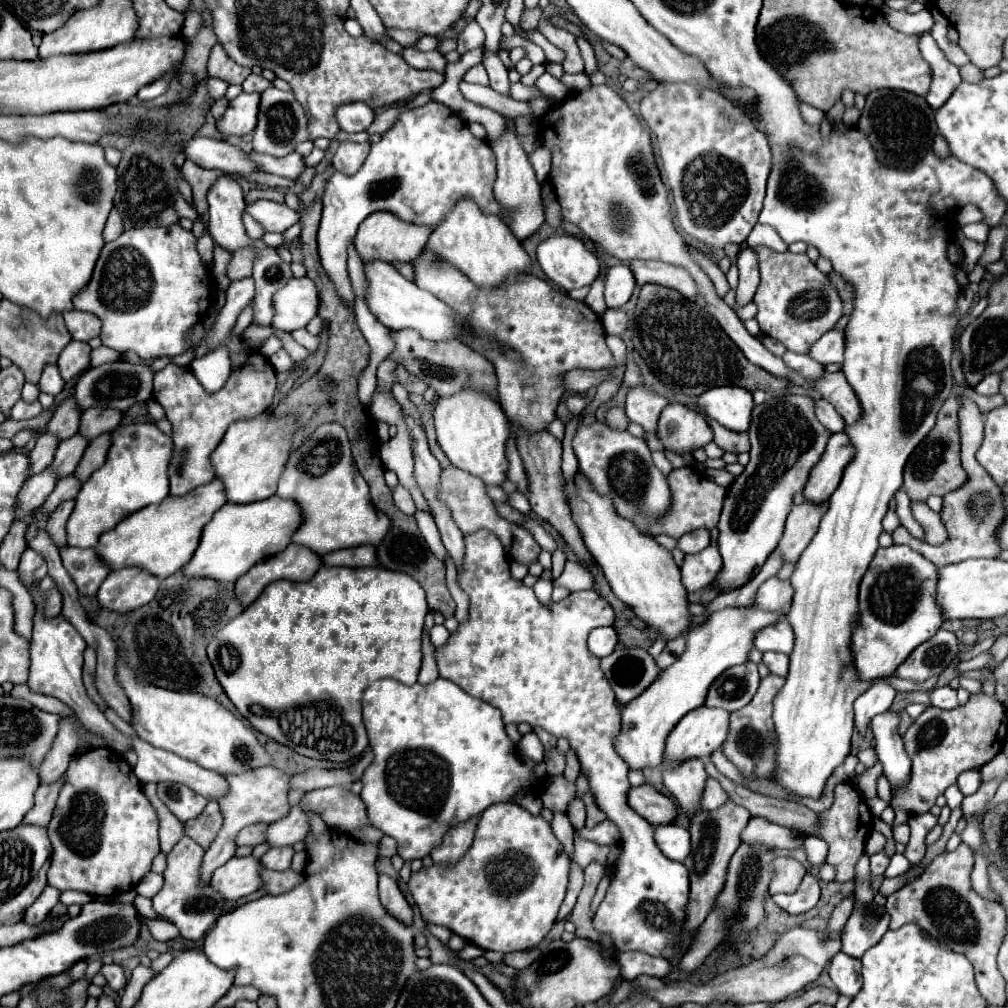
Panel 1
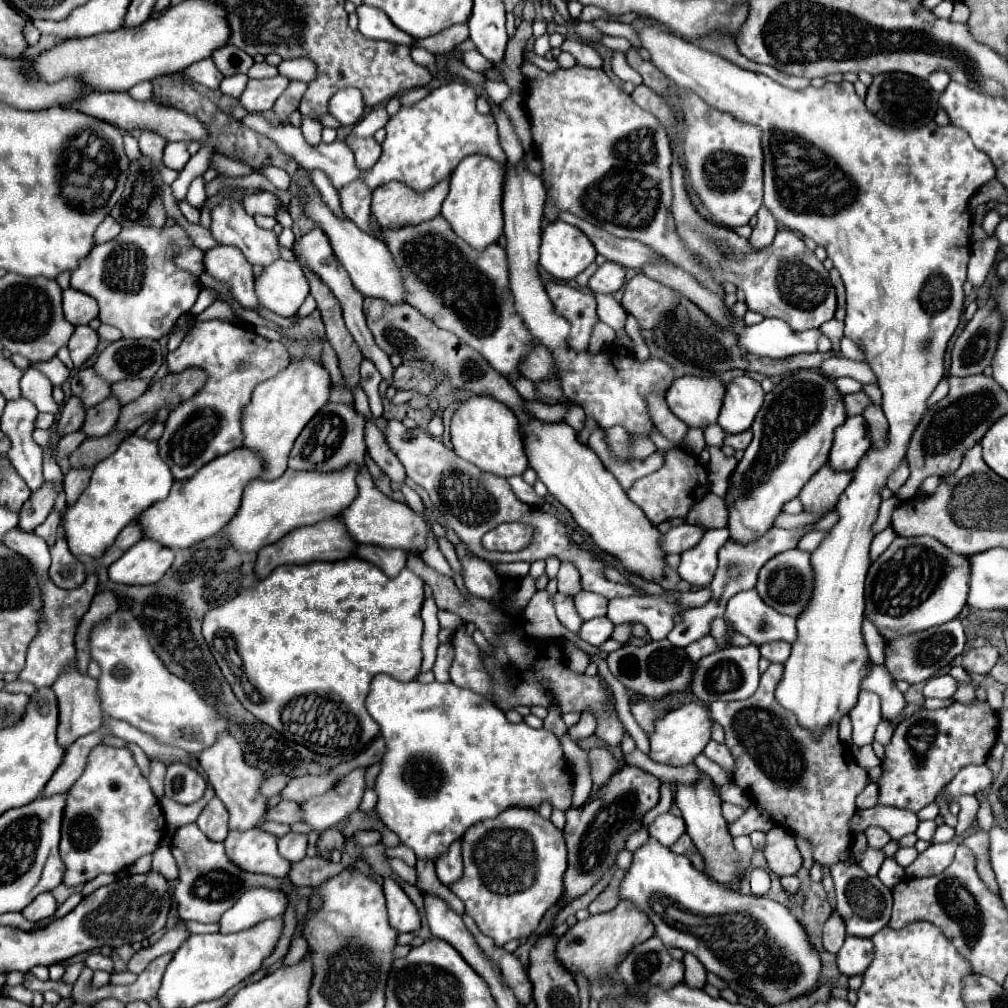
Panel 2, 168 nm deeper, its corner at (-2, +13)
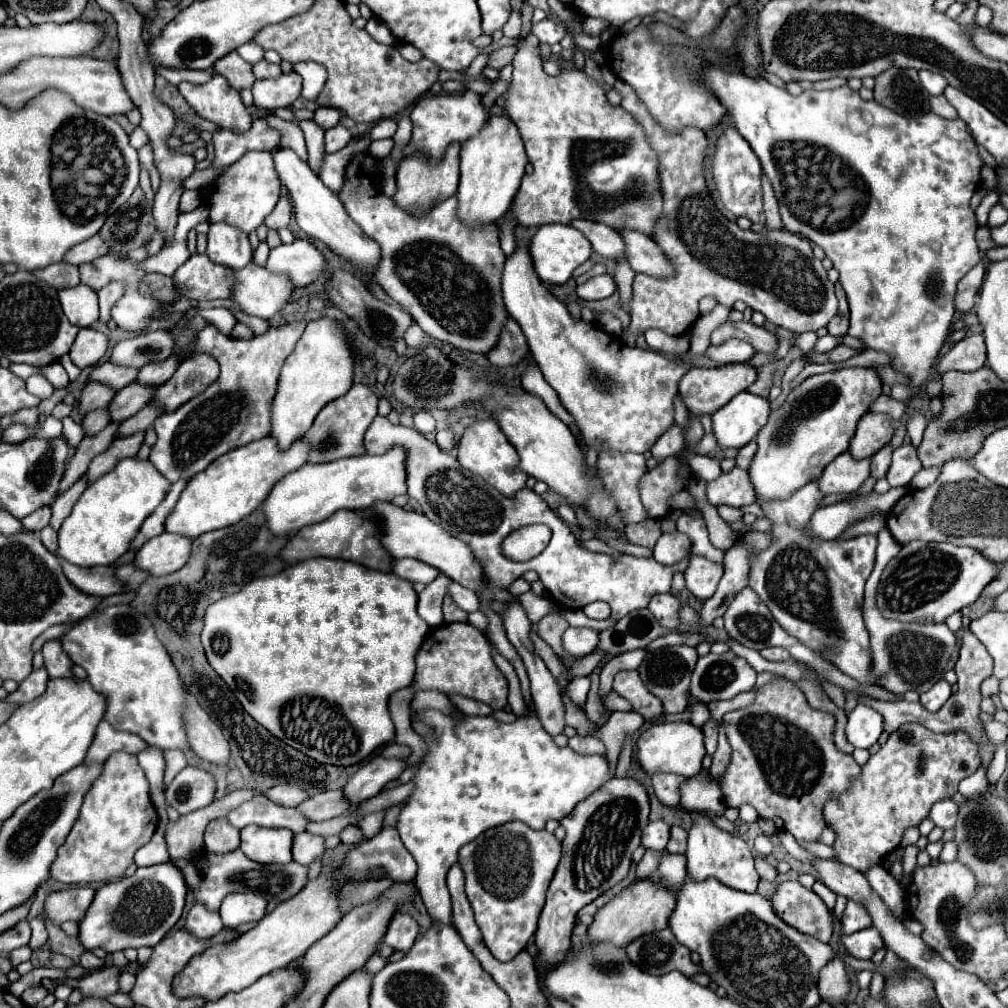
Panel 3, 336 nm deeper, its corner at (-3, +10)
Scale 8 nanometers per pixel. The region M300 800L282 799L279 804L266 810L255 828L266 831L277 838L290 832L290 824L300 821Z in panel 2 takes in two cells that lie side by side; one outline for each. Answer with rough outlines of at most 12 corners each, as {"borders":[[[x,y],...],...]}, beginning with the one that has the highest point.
{"borders":[[[282,799],[266,810],[263,823],[300,821],[300,800]],[[258,823],[255,828],[277,838],[290,832],[290,825]]]}

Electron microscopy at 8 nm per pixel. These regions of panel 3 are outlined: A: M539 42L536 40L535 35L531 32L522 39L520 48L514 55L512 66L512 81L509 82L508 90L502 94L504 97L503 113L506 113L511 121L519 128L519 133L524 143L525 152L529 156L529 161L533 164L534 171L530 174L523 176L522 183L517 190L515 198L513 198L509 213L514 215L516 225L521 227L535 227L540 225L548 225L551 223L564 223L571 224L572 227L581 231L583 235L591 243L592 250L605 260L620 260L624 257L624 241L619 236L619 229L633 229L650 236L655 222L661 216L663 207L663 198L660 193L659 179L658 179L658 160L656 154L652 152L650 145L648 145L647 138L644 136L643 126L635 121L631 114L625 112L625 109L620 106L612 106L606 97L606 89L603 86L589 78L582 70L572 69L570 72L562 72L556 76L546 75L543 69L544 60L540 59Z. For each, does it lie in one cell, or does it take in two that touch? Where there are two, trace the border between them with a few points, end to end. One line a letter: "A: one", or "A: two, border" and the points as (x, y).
A: two, border (569, 223), (574, 218), (586, 218), (605, 222), (617, 230)

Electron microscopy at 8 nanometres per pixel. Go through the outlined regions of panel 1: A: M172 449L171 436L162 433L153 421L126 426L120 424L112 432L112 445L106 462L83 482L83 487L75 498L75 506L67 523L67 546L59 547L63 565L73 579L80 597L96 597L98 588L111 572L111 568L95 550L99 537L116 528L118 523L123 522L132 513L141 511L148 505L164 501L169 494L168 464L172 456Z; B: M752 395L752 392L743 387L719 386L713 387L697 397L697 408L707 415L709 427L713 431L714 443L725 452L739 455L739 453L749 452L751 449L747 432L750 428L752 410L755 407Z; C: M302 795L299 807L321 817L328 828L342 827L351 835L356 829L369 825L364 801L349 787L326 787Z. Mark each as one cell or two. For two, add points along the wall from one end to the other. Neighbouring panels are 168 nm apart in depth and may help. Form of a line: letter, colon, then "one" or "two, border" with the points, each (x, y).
A: two, border (67, 546), (81, 548), (94, 548)
B: two, border (707, 418), (715, 419), (730, 430), (746, 432)
C: one

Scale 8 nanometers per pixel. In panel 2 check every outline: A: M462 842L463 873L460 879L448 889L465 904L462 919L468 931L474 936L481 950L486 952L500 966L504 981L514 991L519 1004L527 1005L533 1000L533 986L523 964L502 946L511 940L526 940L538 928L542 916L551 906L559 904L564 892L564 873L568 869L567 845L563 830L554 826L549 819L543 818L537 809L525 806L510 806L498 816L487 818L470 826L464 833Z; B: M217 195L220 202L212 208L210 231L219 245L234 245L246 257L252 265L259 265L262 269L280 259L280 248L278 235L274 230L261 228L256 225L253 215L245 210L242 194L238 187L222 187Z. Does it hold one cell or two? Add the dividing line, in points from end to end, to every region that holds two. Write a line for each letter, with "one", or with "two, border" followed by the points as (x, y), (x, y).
A: two, border (465, 912), (487, 937), (501, 947)
B: one

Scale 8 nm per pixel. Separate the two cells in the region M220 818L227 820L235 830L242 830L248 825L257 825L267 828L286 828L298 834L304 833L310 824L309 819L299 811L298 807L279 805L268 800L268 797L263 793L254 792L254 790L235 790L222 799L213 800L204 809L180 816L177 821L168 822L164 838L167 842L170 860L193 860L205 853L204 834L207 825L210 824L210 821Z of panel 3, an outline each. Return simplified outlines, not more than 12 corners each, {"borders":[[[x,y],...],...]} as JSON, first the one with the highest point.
{"borders":[[[235,790],[204,809],[168,822],[170,860],[205,853],[210,821],[224,818],[257,794]],[[263,793],[228,810],[235,830],[248,825],[304,833],[310,821],[298,807]]]}

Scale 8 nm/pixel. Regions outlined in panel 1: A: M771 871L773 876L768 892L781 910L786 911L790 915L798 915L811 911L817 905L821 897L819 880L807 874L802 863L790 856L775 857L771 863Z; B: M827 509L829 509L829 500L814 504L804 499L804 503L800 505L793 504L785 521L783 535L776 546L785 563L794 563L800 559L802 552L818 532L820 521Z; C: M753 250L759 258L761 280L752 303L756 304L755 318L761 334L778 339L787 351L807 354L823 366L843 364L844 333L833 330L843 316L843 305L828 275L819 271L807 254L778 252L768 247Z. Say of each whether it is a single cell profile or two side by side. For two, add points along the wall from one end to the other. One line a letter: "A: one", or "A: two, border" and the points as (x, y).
A: two, border (807, 874), (792, 892), (781, 892), (771, 895)
B: one
C: two, border (832, 330), (826, 331), (809, 348), (807, 354)

